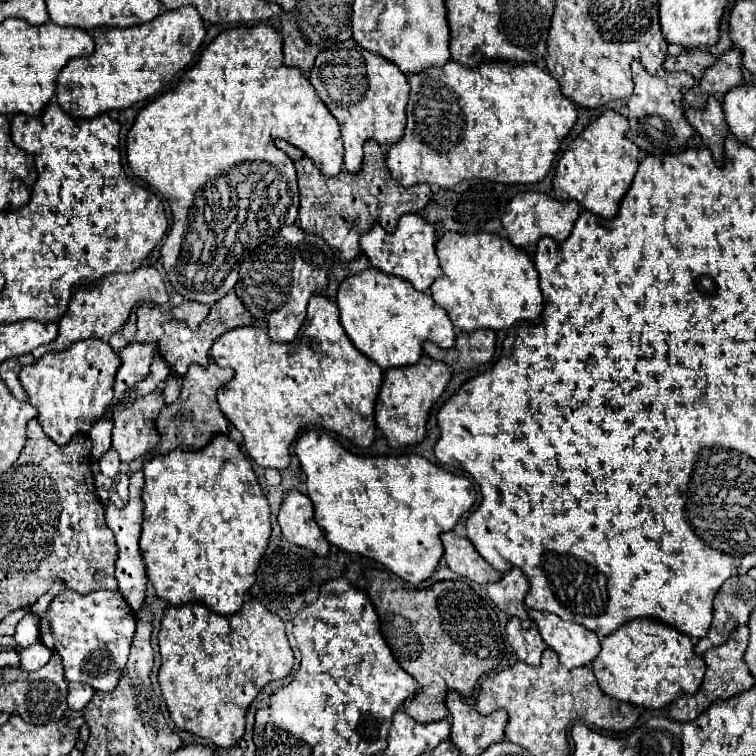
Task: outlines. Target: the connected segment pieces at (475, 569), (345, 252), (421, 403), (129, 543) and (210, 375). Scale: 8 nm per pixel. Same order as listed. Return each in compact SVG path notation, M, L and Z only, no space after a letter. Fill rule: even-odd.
M453 530L441 534L441 542L445 548L445 560L447 566L461 578L473 580L477 584L487 584L487 582L497 582L501 580L501 572L491 568L487 560L475 550L475 546L465 538L457 536Z
M275 140L275 146L283 150L297 168L301 194L297 224L305 228L303 232L313 232L321 236L333 248L335 256L343 262L349 262L359 254L359 236L375 222L381 222L385 230L393 232L397 220L403 214L417 214L431 200L431 188L427 184L423 184L423 188L401 188L391 178L391 172L385 164L385 148L375 140L365 144L365 158L361 170L355 174L341 170L337 178L325 176L307 154L303 154L299 148L293 148L289 142Z
M425 354L413 366L385 370L383 384L375 404L375 422L393 448L417 444L425 438L425 422L429 418L431 406L445 392L449 378L451 378L449 368L441 364L441 360L433 360L431 356Z
M135 472L131 474L131 484L129 484L129 502L125 508L115 508L115 506L107 506L105 508L105 518L107 518L107 526L113 530L115 534L115 542L117 542L117 562L115 562L115 578L119 582L119 592L123 594L125 602L137 612L143 604L145 604L145 596L147 596L147 572L145 572L145 562L141 556L141 548L139 548L139 536L141 536L141 520L143 520L143 500L141 500L141 490L143 490L143 472Z
M211 360L209 368L199 364L191 364L189 372L183 376L183 388L179 398L173 404L167 404L165 410L157 418L157 430L161 432L161 454L169 454L173 450L201 450L215 432L227 434L227 418L219 410L215 394L219 386L227 384L233 378L231 368L221 368Z

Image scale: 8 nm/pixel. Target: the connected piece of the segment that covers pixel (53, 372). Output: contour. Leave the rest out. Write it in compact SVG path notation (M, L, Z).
M89 338L75 342L67 350L45 354L35 360L35 364L23 366L19 380L29 402L37 408L37 418L47 436L57 444L67 444L73 434L87 434L109 408L113 400L113 380L119 366L119 356L105 340Z

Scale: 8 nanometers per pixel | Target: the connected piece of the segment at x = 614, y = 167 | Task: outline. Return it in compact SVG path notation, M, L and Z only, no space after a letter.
M615 110L603 112L591 122L563 152L553 176L553 192L557 200L577 200L583 208L601 218L613 218L619 202L629 190L639 164L639 148L625 138L627 118Z

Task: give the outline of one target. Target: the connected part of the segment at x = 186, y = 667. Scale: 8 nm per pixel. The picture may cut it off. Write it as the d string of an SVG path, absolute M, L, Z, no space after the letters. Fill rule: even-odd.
M253 598L247 600L239 612L225 616L219 616L201 602L167 606L157 640L161 654L159 688L173 722L181 730L189 730L201 738L207 738L221 748L229 748L241 740L249 704L271 680L283 680L289 676L295 662L293 650L285 636L283 620Z

